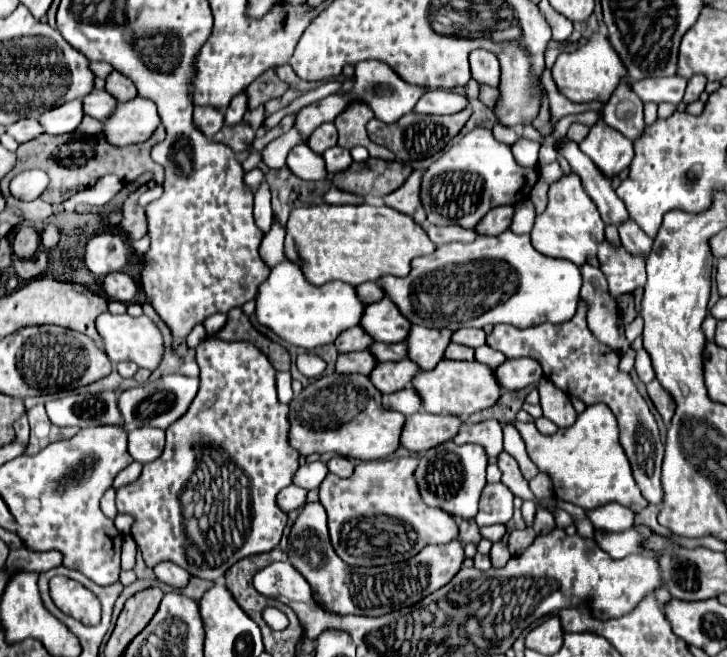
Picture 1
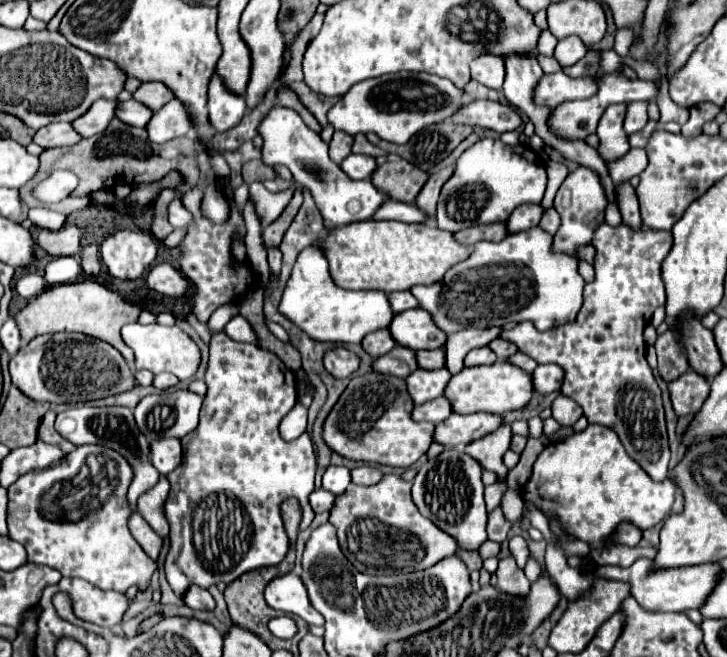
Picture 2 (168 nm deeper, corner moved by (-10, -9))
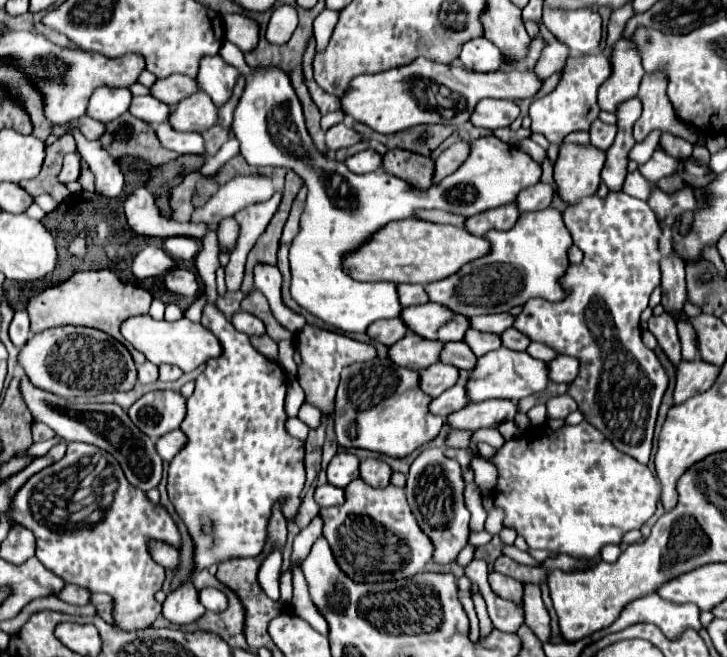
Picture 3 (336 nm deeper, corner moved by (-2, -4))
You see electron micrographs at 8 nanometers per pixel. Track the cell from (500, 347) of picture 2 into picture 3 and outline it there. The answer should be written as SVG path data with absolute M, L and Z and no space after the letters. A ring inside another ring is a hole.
M516 328L506 330L500 338L502 338L502 344L510 350L526 350L528 344L530 344L530 338L526 334L522 334L520 330L516 330Z

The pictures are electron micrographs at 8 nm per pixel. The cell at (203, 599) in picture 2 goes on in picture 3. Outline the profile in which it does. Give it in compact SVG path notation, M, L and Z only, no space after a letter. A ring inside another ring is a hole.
M204 588L200 592L200 602L210 612L224 612L228 608L228 596L218 588Z

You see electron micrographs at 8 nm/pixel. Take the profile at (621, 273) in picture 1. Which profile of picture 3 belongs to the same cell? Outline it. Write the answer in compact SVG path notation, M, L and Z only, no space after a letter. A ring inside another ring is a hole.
M608 192L606 198L600 198L598 194L582 198L580 202L568 206L562 216L564 224L572 232L574 244L584 252L584 260L580 264L568 264L564 276L560 278L560 284L568 294L562 302L532 298L518 314L514 328L528 334L534 342L552 346L558 354L580 358L580 374L568 390L568 394L578 402L578 410L582 410L584 418L620 452L648 464L656 414L668 388L668 374L658 354L644 346L640 334L640 314L648 306L652 290L660 284L660 254L656 246L660 226L656 214L644 200L632 198L624 192Z

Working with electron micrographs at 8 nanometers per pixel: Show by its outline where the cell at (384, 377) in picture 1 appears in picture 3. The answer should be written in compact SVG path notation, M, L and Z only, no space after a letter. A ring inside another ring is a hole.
M438 362L436 366L430 366L428 370L420 372L420 386L426 394L430 394L432 398L440 396L444 390L452 388L458 382L458 368L450 366L450 364L442 364Z

